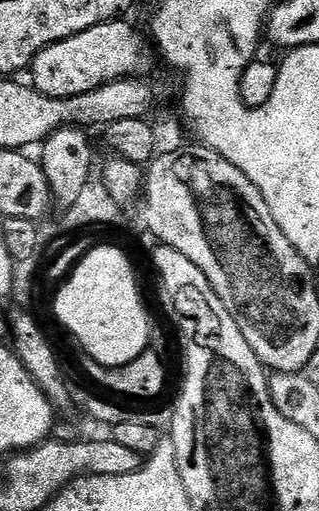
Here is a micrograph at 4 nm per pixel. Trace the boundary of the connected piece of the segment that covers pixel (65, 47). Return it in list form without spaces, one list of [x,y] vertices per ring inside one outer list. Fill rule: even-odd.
[[[125,21],[100,23],[83,33],[75,33],[75,37],[67,37],[40,51],[33,58],[32,86],[47,97],[62,99],[94,91],[116,79],[148,76],[148,71],[153,67],[154,52],[147,39],[145,44],[144,37],[131,24],[121,22]]]

